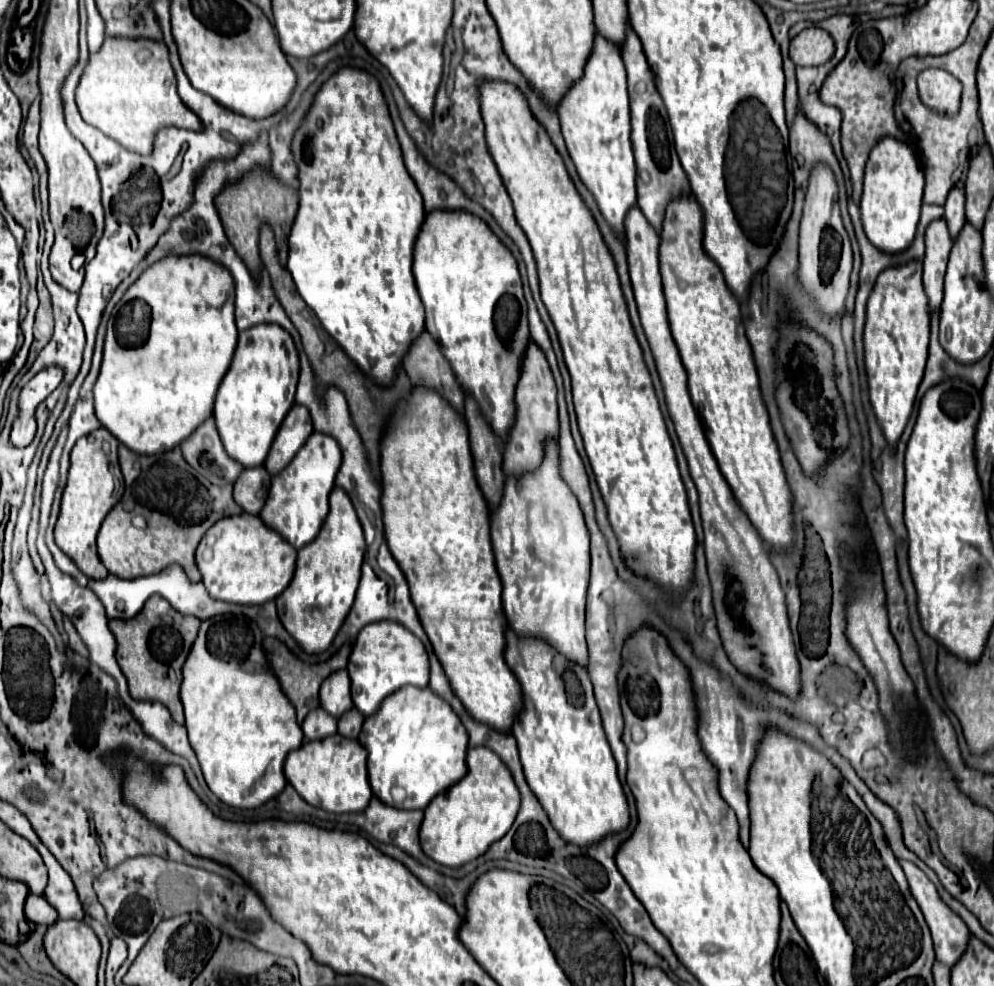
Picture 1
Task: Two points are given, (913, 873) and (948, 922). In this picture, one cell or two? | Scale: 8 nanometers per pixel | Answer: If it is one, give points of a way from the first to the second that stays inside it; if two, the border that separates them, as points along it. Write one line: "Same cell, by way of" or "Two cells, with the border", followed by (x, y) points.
Same cell, by way of (927, 905)

